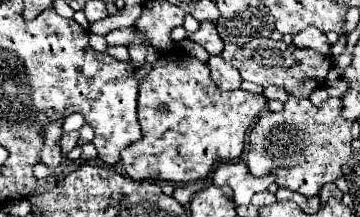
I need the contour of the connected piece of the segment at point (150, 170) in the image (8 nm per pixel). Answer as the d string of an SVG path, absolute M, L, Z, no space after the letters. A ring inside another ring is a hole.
M181 50L165 52L139 86L137 120L143 130L143 138L139 142L133 142L121 152L123 170L133 180L155 178L181 184L207 178L207 174L219 160L233 160L241 156L245 146L245 132L265 106L267 98L261 94L251 94L245 90L233 90L233 92L219 90L209 76L207 64L199 62L197 58Z

